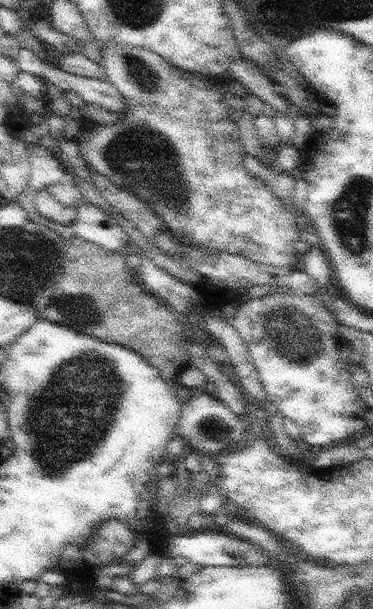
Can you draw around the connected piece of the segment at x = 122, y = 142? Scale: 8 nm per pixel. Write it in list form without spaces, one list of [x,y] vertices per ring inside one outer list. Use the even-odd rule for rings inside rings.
[[[109,41],[101,44],[101,56],[103,56],[101,64],[107,72],[108,80],[121,91],[121,95],[125,97],[125,105],[129,107],[129,110],[123,112],[116,123],[95,126],[93,130],[86,129],[85,132],[81,132],[81,136],[77,136],[79,152],[85,159],[85,162],[89,163],[89,167],[93,167],[96,174],[109,178],[113,183],[117,183],[117,186],[129,189],[131,193],[135,193],[143,201],[147,201],[156,211],[156,214],[164,220],[167,229],[173,235],[177,235],[177,239],[181,239],[182,243],[193,243],[201,247],[203,251],[207,251],[207,253],[225,251],[235,255],[245,255],[245,257],[253,259],[253,261],[261,265],[289,268],[293,263],[299,262],[301,257],[295,251],[295,242],[301,240],[301,231],[297,227],[296,216],[285,208],[285,205],[271,190],[271,187],[267,186],[267,183],[247,170],[243,162],[243,157],[246,154],[245,146],[241,144],[239,127],[236,122],[230,119],[231,110],[229,109],[228,102],[223,100],[223,88],[212,86],[211,89],[201,89],[189,85],[185,78],[187,74],[171,64],[171,61],[165,60],[160,54],[149,50],[149,48],[123,45],[115,41]]]

